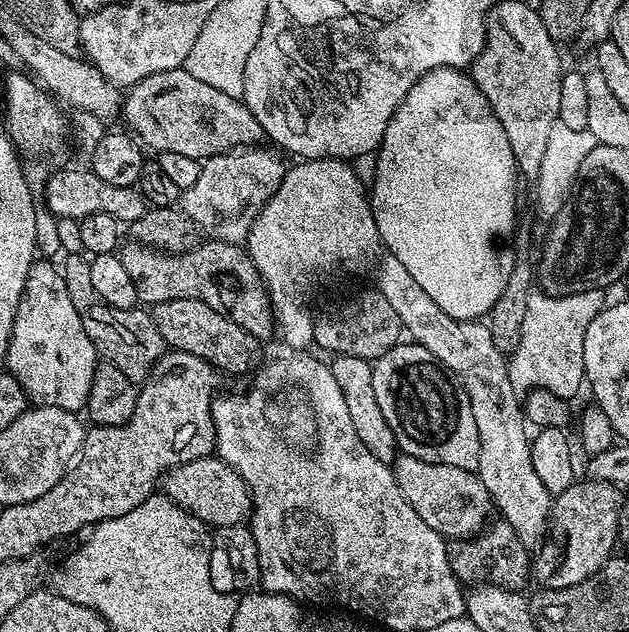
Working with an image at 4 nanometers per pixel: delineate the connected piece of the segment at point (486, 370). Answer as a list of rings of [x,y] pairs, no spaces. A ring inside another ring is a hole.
[[[384,254],[384,259],[379,263],[379,283],[377,290],[393,305],[393,313],[397,313],[399,326],[404,332],[407,331],[414,342],[419,343],[438,361],[452,378],[456,379],[469,397],[469,405],[473,412],[473,421],[477,424],[478,436],[481,440],[480,460],[476,471],[485,489],[490,493],[492,504],[500,511],[502,520],[513,527],[518,539],[529,551],[535,550],[540,543],[541,537],[548,530],[553,502],[552,494],[538,477],[533,467],[531,437],[527,435],[526,416],[523,414],[522,402],[519,393],[513,389],[509,381],[506,356],[493,344],[490,326],[480,320],[463,320],[449,317],[443,309],[437,309],[437,303],[423,289],[413,281],[409,269],[397,261],[397,257]]]

